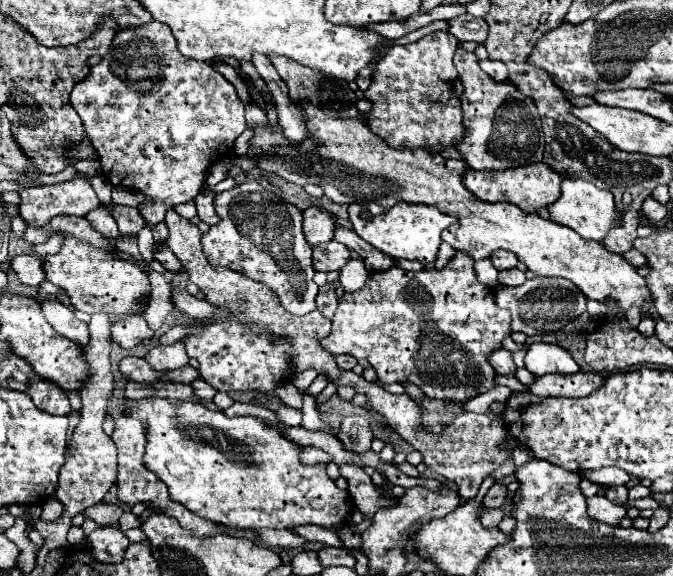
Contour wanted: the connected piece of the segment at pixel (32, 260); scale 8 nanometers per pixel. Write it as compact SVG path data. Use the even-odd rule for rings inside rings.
M27 254L15 256L11 268L19 276L19 280L29 286L39 286L39 282L45 278L45 274L41 270L41 262L35 256L27 256Z

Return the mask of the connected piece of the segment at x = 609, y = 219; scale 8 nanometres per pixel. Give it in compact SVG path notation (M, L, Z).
M571 178L563 180L561 198L549 206L549 212L551 212L551 220L553 222L565 224L565 226L573 228L583 240L595 240L595 242L603 242L607 232L617 228L617 226L621 226L621 222L623 222L623 216L617 210L611 192L599 190L591 182L571 180Z

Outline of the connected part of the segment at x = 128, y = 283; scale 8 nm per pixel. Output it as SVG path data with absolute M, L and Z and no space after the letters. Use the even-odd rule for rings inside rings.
M65 234L65 244L55 256L45 256L45 274L47 280L53 282L55 286L63 288L71 304L87 314L93 312L105 312L111 318L125 314L125 312L137 312L137 304L143 296L149 296L151 286L147 272L141 266L115 260L111 252L97 250L71 234Z

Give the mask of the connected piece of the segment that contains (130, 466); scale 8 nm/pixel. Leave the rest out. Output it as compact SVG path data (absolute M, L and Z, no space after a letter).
M121 412L117 418L115 418L115 432L111 436L111 440L115 442L117 446L117 452L119 452L119 480L117 480L117 500L123 504L123 506L135 506L135 504L145 504L147 508L151 508L153 512L157 514L165 514L165 516L173 516L179 520L179 524L183 524L185 530L193 532L195 536L199 538L211 538L215 534L221 534L221 532L227 532L227 530L233 530L225 524L217 524L217 522L211 522L211 520L205 520L201 518L199 514L187 510L183 504L177 504L175 500L169 498L169 492L167 492L167 486L159 480L159 476L155 472L151 472L145 462L143 462L143 454L145 454L145 446L147 446L147 424L139 418L133 418L129 416L127 412Z

